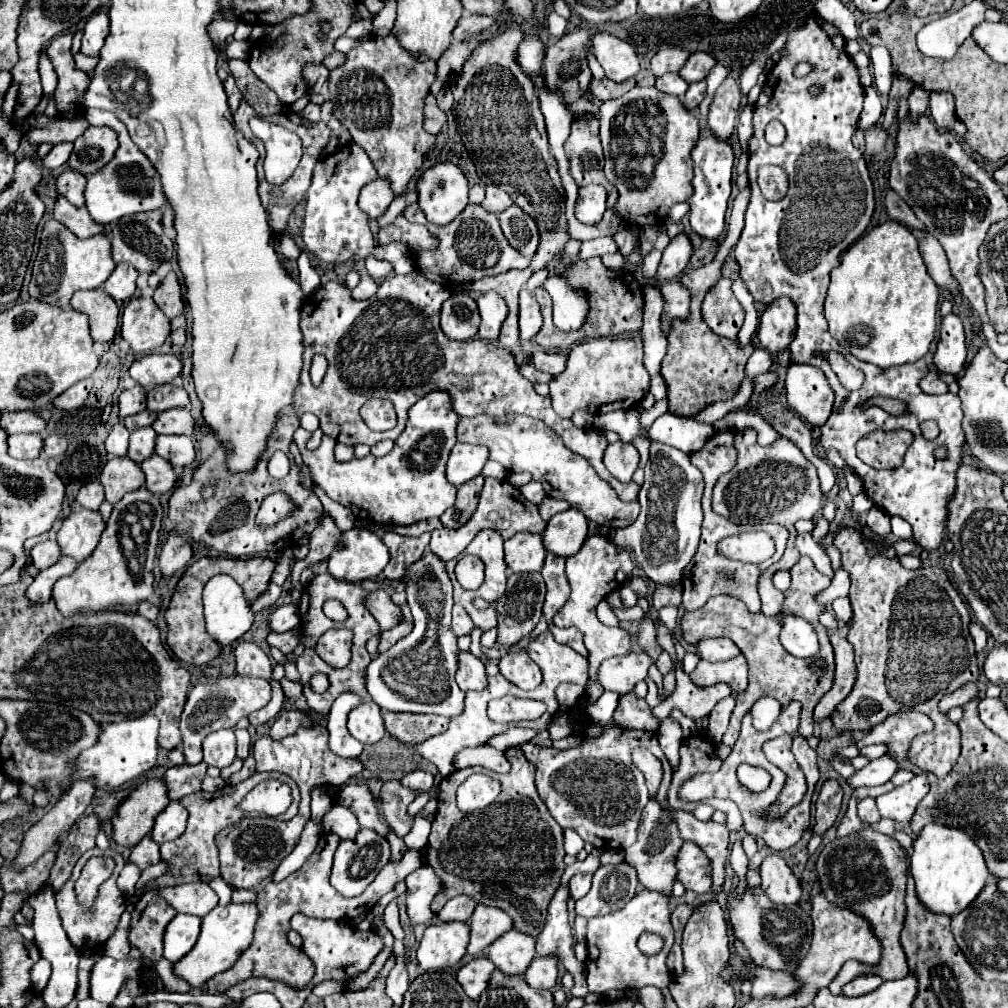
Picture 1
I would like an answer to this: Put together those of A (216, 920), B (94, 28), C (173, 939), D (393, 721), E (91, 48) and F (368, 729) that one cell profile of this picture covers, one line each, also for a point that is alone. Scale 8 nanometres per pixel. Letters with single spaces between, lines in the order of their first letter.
A
B E
C
D
F

